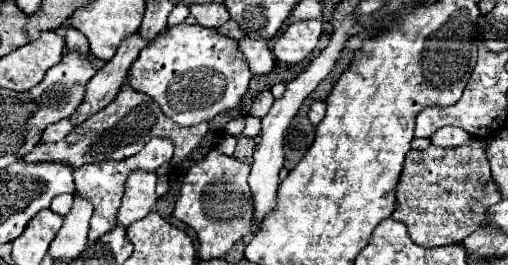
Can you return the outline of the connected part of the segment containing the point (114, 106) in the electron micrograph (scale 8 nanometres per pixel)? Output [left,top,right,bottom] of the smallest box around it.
[23,84,207,170]

